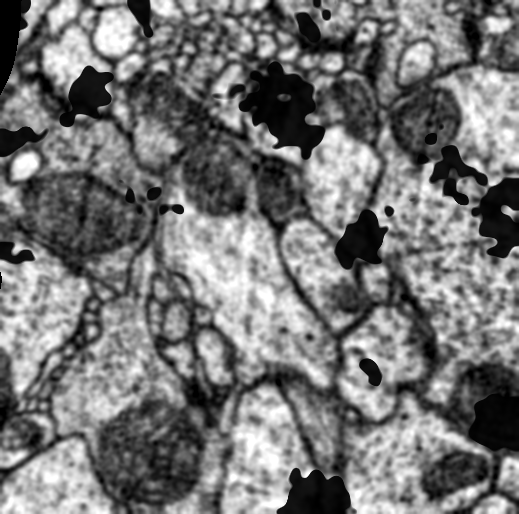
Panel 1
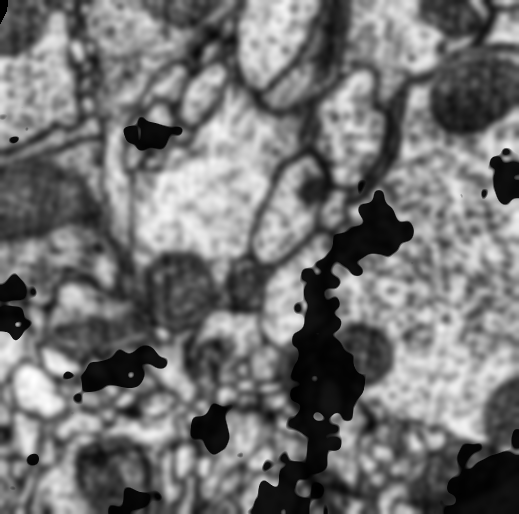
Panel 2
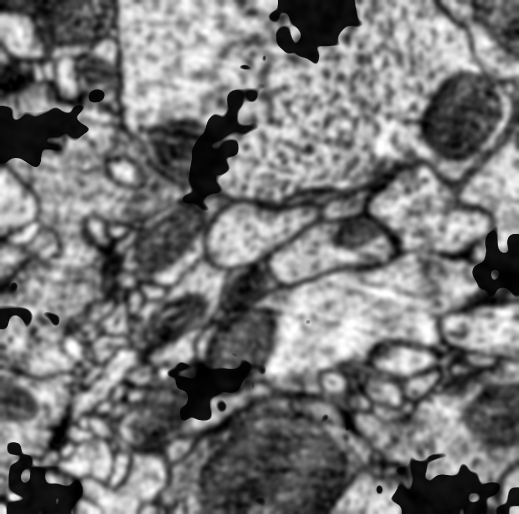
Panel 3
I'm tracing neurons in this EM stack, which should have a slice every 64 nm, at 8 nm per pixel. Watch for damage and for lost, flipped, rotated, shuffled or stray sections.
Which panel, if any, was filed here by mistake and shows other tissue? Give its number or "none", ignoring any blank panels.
none

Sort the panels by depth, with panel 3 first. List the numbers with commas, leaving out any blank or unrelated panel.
3, 1, 2

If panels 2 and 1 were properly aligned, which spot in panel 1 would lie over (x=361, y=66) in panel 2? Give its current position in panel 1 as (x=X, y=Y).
(x=368, y=420)

